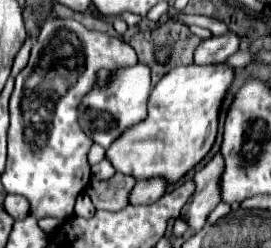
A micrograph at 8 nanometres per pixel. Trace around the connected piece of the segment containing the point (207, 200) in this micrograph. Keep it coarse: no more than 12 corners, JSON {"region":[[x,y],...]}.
{"region":[[222,153],[196,171],[182,219],[198,231],[222,201]]}

